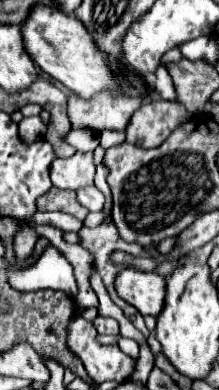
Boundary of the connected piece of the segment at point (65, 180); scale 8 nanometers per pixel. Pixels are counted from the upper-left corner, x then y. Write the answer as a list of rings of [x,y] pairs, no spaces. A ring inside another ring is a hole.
[[[76,152],[70,158],[56,158],[50,166],[50,178],[56,188],[78,190],[94,184],[94,158],[92,152]]]

